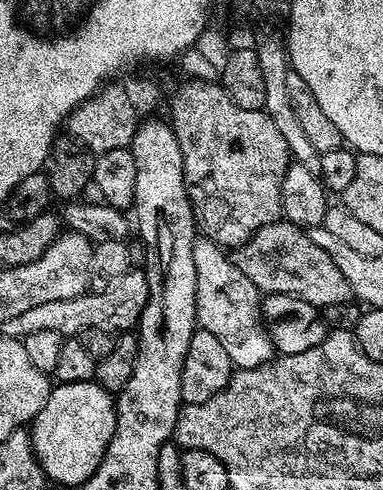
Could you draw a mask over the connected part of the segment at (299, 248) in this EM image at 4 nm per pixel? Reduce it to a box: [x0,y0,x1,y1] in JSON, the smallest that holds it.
[232,218,352,310]

